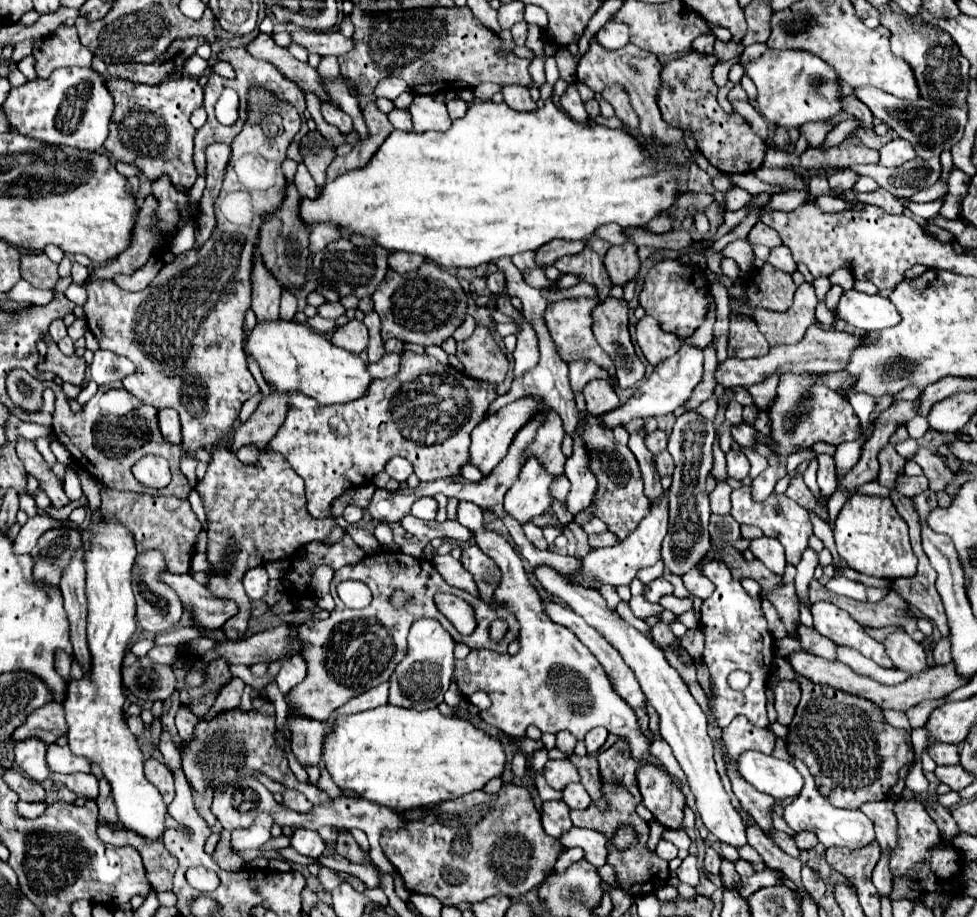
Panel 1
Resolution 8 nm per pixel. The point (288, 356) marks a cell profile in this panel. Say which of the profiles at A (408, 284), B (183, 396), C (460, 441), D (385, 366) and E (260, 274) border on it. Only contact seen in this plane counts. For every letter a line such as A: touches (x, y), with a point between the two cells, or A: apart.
A: apart
B: touches (243, 347)
C: touches (331, 404)
D: touches (368, 372)
E: touches (268, 319)

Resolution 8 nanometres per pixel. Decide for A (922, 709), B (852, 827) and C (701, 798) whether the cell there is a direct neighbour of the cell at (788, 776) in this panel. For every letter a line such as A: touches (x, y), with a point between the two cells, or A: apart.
A: apart
B: touches (802, 779)
C: apart

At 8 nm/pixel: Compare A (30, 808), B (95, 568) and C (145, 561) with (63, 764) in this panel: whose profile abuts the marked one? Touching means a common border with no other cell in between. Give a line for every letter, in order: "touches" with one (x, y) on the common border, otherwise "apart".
A: apart
B: touches (78, 755)
C: apart

